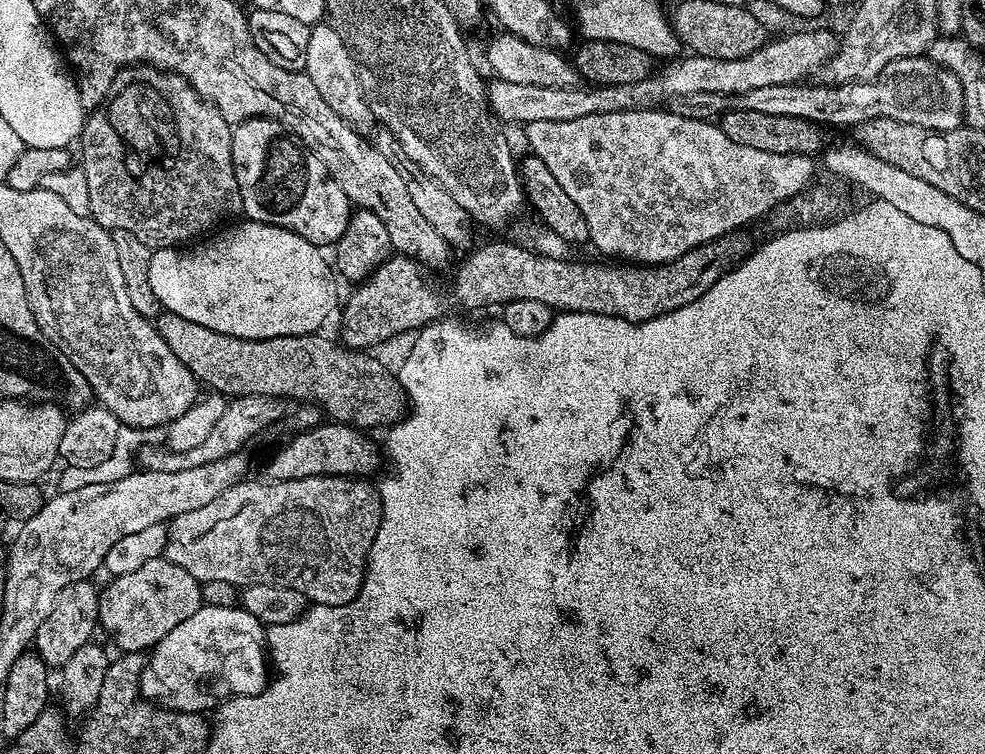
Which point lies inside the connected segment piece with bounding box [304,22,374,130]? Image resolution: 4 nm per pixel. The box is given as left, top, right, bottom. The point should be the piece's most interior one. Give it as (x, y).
(329, 64)

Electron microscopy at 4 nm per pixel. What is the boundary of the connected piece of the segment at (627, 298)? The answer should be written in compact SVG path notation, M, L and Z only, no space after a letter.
M729 234L698 246L669 264L655 266L641 266L631 262L582 264L578 260L574 261L574 258L566 260L546 258L532 251L531 247L524 245L523 248L522 245L511 244L508 240L496 240L493 244L482 245L481 248L473 247L465 255L469 256L457 266L456 273L452 276L452 300L460 308L488 308L491 304L503 306L510 302L529 300L542 302L557 313L589 312L603 316L617 316L619 320L641 324L667 312L678 310L682 306L690 306L690 302L702 298L702 294L706 294L706 290L710 290L710 286L714 286L718 278L722 278L731 268L736 267L745 256L749 255L749 252L750 247L748 248L748 240L744 234Z

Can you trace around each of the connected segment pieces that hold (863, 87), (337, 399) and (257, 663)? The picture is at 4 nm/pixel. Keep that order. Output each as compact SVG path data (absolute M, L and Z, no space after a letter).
M907 56L906 58L898 58L894 62L886 62L886 66L882 66L882 70L872 80L863 80L862 82L850 82L849 84L834 84L831 82L819 82L820 84L812 84L816 82L801 82L798 84L787 84L786 86L762 86L762 90L746 90L746 94L738 94L737 96L723 96L722 94L686 94L685 96L676 96L670 102L671 111L682 114L686 118L694 118L695 120L715 121L724 115L729 109L737 108L738 110L754 110L758 114L778 114L779 116L789 116L790 118L806 118L810 122L821 126L832 128L848 128L855 129L856 125L862 122L870 122L874 118L894 118L898 122L914 122L914 126L926 126L930 130L938 130L939 132L949 132L955 128L961 127L965 123L964 118L964 95L962 94L962 82L958 82L958 78L954 78L954 74L950 70L946 70L944 65L935 59L923 56Z
M164 312L159 317L158 331L166 346L174 350L197 381L201 385L209 384L213 393L225 398L289 396L297 402L319 406L337 424L349 424L361 430L394 425L404 419L409 407L397 373L372 356L376 354L343 347L335 339L327 340L324 334L311 332L269 340L243 340L218 334L218 330L206 330L206 326L198 326L198 322L190 322L173 312Z
M204 604L186 622L178 622L166 638L157 642L147 657L140 675L140 695L143 699L161 708L188 710L193 707L196 687L203 680L213 680L220 688L228 691L229 697L253 696L268 685L270 679L270 661L266 651L266 628L254 615L241 606L212 606Z

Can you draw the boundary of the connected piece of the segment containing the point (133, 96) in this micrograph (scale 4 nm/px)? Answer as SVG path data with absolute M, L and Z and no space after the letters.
M133 64L127 68L121 68L120 73L117 74L110 86L104 102L87 113L84 128L78 137L78 149L80 148L78 164L86 174L86 183L90 189L90 215L92 219L112 232L125 231L127 234L132 234L151 250L187 245L205 234L219 229L225 222L235 221L243 213L244 207L242 206L242 194L238 190L238 178L234 174L232 130L233 125L229 124L226 118L222 118L219 110L213 104L202 99L178 74L164 72L160 68L153 68L150 64Z

